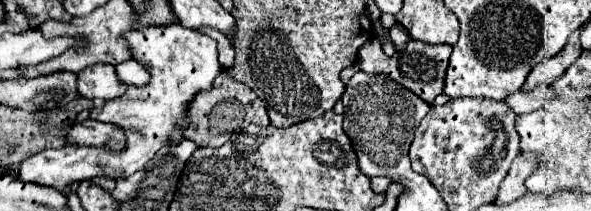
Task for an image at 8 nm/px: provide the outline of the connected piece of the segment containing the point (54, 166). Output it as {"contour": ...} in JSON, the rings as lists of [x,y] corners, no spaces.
{"contour":[[[180,23],[168,27],[146,27],[142,31],[130,31],[126,33],[126,41],[130,45],[132,59],[136,59],[148,69],[150,81],[144,87],[130,85],[126,95],[106,101],[102,113],[90,113],[90,119],[96,119],[100,123],[112,123],[126,133],[126,145],[122,147],[122,151],[110,153],[110,149],[106,147],[80,145],[44,149],[22,163],[22,181],[52,187],[64,193],[66,187],[80,181],[90,181],[94,177],[128,177],[144,169],[144,165],[158,153],[158,149],[184,139],[182,131],[188,125],[186,113],[192,97],[196,97],[200,91],[212,89],[216,75],[222,71],[218,63],[216,41],[202,33],[186,29]]]}

